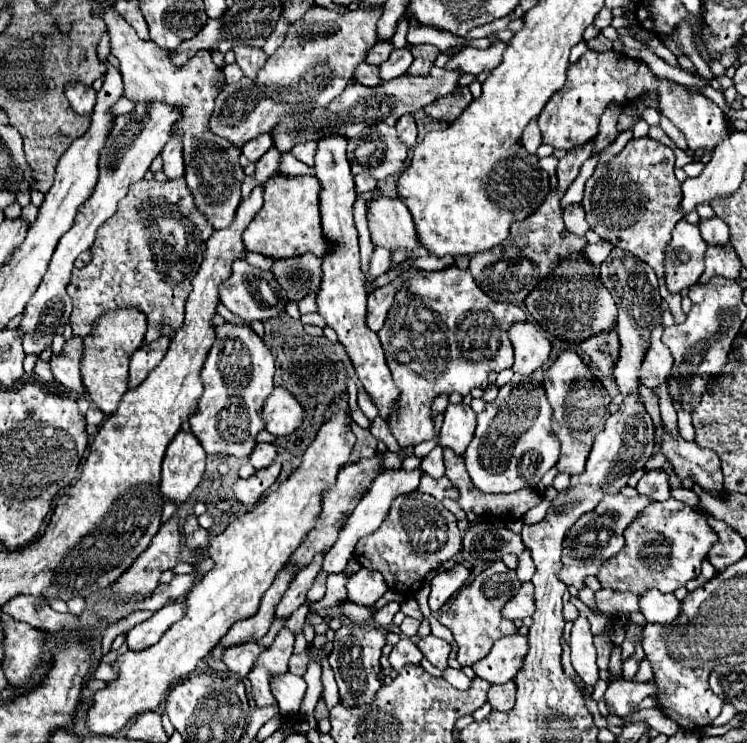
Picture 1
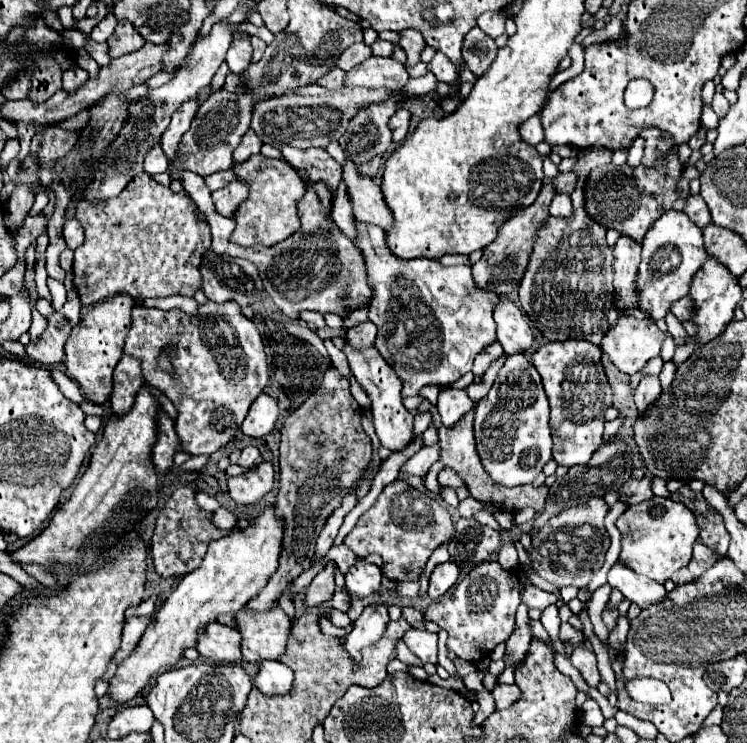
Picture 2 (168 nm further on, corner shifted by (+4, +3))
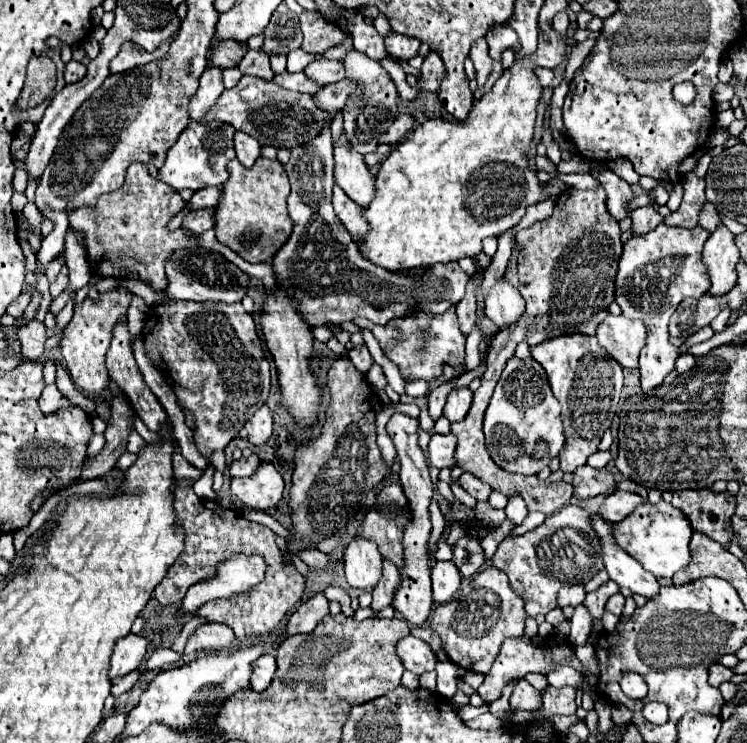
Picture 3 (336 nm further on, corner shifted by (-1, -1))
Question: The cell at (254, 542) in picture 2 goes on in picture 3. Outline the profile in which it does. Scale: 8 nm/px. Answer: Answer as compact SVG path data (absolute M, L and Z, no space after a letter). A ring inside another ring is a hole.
M233 555L231 559L219 563L215 567L215 575L211 575L209 579L205 581L199 581L195 583L193 587L189 587L181 607L179 607L179 613L177 613L177 619L183 619L185 615L197 615L199 607L203 607L207 601L213 601L213 599L231 599L235 595L243 595L247 593L251 587L255 587L257 583L263 581L265 577L265 569L267 569L267 563L263 559L263 555Z

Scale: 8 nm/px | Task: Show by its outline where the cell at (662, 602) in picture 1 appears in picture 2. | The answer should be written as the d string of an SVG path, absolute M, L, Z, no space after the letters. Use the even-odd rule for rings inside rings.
M614 563L610 573L608 573L608 583L610 587L616 587L622 591L622 595L626 599L630 599L632 603L636 603L640 609L644 609L650 603L656 603L660 599L664 599L666 589L664 585L656 583L650 577L638 575L634 571L630 571L624 563Z

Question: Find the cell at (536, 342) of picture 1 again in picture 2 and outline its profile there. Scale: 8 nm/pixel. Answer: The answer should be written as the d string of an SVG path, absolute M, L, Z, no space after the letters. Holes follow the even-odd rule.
M500 299L494 307L494 321L496 321L496 335L500 345L508 355L518 351L526 351L534 343L532 329L520 311L520 307L508 299Z

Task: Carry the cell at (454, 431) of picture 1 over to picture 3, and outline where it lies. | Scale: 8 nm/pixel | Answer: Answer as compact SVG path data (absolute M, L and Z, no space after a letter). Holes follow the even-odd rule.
M453 389L451 395L447 397L447 403L445 403L445 409L443 409L443 415L453 423L453 421L461 421L469 407L471 407L471 397L473 393L469 389Z

